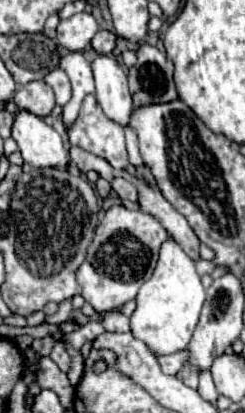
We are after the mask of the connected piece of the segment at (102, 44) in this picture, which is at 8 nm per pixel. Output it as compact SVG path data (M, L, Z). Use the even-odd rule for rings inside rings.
M99 31L95 37L93 37L93 49L95 53L105 53L105 51L111 51L115 47L115 39L117 35L111 35L111 33L103 33Z

